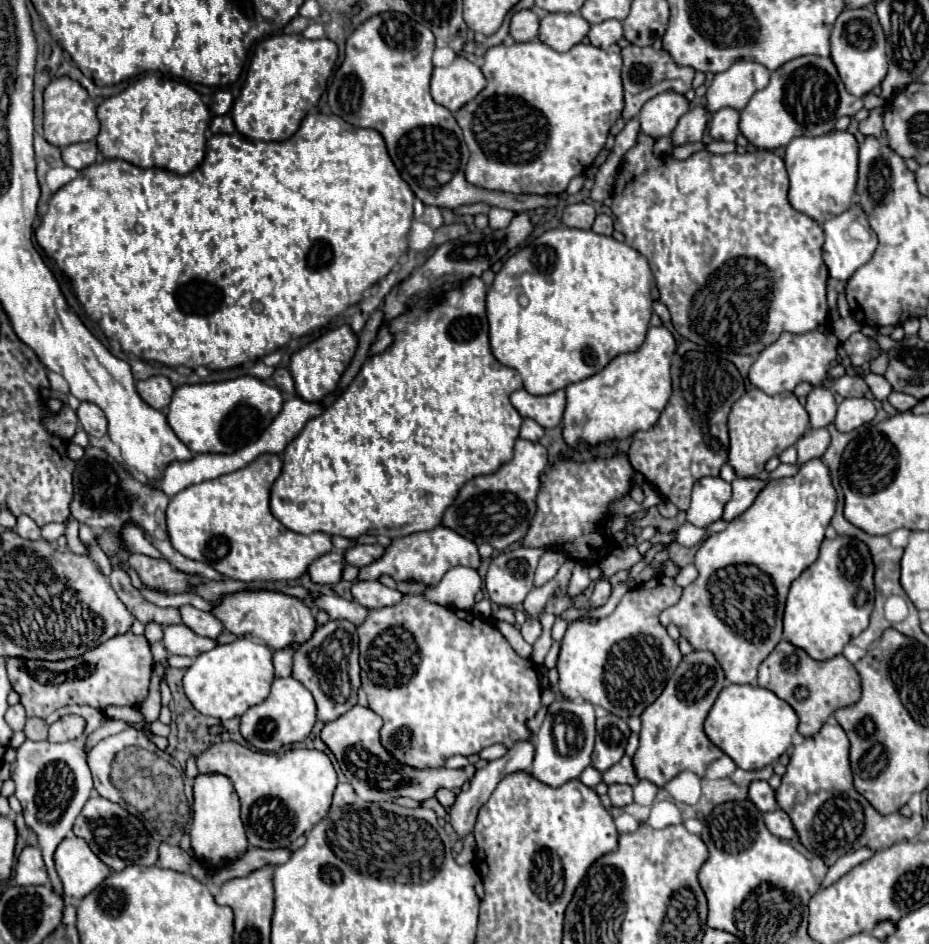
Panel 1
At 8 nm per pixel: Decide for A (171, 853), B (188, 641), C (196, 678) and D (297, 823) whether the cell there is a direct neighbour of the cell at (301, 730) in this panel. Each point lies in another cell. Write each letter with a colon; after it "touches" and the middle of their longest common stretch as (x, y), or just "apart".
A: apart
B: apart
C: touches (261, 702)
D: touches (266, 752)

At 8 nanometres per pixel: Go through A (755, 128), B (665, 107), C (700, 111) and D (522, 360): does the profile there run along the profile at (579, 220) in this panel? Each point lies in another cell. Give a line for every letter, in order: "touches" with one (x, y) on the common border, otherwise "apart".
A: apart
B: apart
C: apart
D: touches (576, 227)

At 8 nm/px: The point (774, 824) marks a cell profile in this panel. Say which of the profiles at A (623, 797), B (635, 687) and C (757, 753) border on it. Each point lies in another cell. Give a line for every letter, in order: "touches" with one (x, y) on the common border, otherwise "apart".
A: apart
B: apart
C: apart

